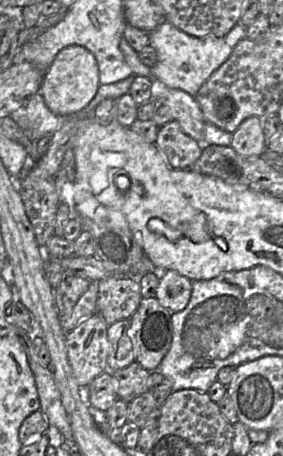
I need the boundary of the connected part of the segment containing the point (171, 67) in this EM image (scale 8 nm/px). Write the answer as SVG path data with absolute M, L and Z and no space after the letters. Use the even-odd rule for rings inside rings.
M163 22L149 34L150 45L158 55L158 62L151 70L154 80L165 87L183 90L196 98L202 85L228 60L236 45L247 38L246 30L239 23L224 37L198 38L186 34L169 22Z

